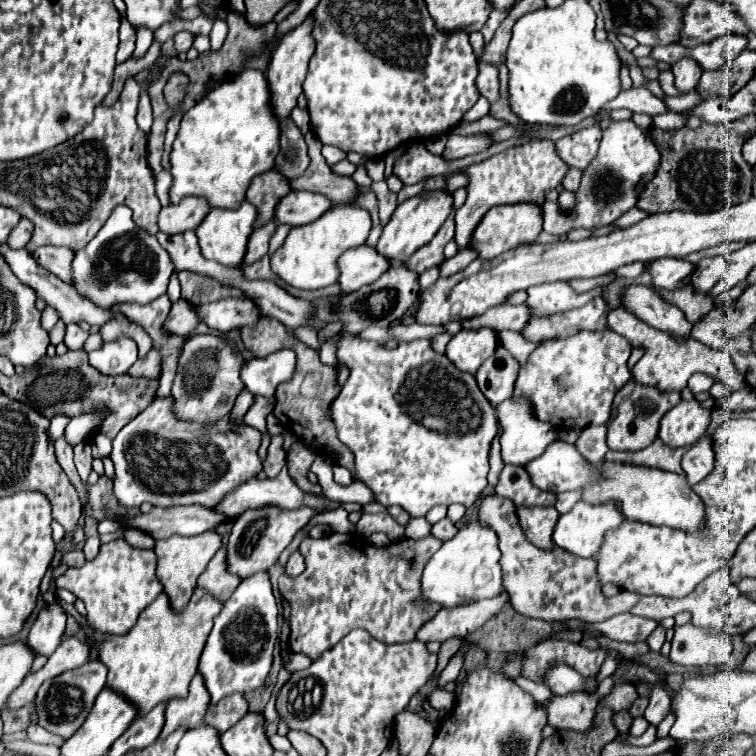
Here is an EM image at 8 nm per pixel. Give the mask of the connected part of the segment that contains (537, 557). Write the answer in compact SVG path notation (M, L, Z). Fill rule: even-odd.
M488 494L482 496L480 500L480 510L478 510L478 522L486 524L498 534L498 548L502 552L500 566L502 566L502 580L504 588L510 592L510 604L516 612L528 616L528 618L540 618L546 622L560 622L566 618L582 618L586 622L602 622L614 614L630 612L630 608L640 600L638 592L618 592L616 596L606 596L602 594L602 584L598 584L598 572L596 566L598 562L594 558L580 558L580 556L570 556L570 552L562 548L554 550L542 550L526 540L526 534L522 532L522 526L518 524L518 518L514 516L514 502L506 500L498 494Z

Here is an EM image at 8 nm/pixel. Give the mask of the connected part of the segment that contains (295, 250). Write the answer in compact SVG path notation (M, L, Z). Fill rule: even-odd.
M336 204L328 208L322 218L290 230L284 246L272 254L272 272L278 274L286 284L304 290L330 286L338 282L338 256L342 256L342 252L346 252L348 248L364 244L370 228L372 220L368 210L354 204Z

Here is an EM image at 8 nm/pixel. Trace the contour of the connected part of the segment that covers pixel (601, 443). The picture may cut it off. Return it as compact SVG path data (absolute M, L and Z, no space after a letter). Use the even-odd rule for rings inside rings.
M586 426L586 430L580 432L574 446L594 464L604 462L604 454L610 450L606 444L606 426Z

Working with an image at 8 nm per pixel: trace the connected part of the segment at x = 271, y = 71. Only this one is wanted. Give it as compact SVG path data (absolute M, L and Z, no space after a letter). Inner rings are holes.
M306 16L306 20L298 28L294 28L294 32L288 32L280 40L280 44L272 56L272 62L266 70L266 78L270 82L270 92L272 92L272 108L278 118L286 118L292 112L292 108L296 106L296 98L302 94L302 82L306 78L306 68L308 68L310 56L314 54L314 48L316 48L310 28L314 28L314 20L310 20Z

